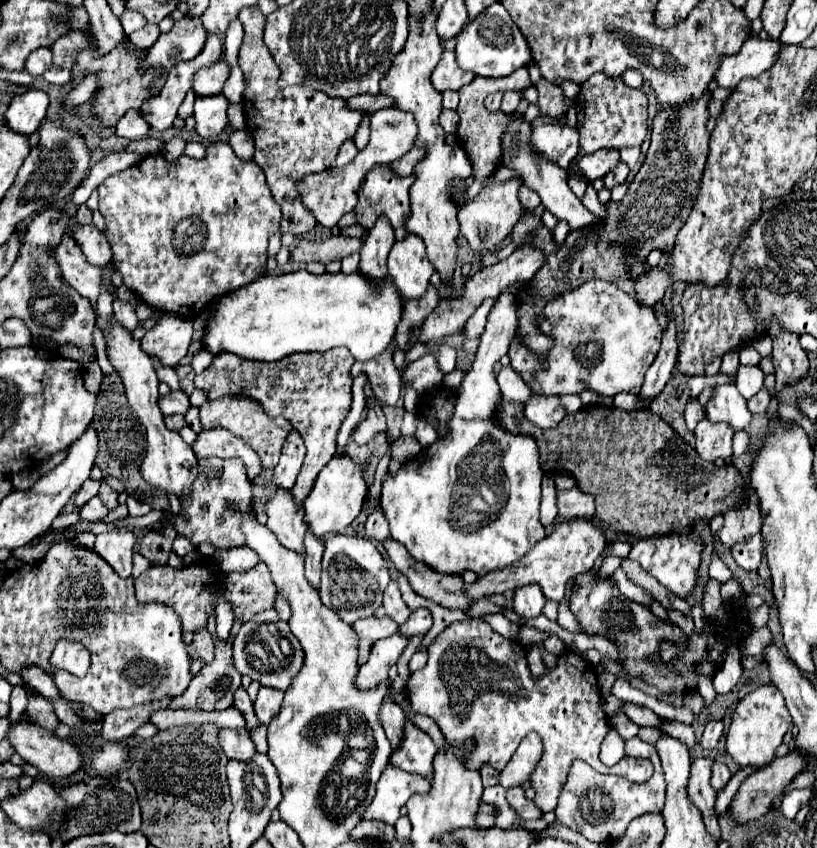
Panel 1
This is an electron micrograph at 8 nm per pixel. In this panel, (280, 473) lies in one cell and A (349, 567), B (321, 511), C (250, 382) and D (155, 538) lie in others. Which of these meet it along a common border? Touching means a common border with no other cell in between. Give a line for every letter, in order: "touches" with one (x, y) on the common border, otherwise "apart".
A: apart
B: apart
C: touches (304, 456)
D: apart

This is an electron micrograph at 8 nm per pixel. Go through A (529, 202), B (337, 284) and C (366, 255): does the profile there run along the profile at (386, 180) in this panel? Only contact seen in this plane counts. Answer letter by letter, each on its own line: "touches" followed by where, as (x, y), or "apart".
A: apart
B: apart
C: touches (389, 224)

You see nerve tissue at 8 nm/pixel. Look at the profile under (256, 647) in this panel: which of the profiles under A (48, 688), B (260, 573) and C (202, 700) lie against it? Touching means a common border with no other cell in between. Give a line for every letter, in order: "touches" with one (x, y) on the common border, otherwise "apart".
A: apart
B: touches (256, 614)
C: touches (233, 659)

